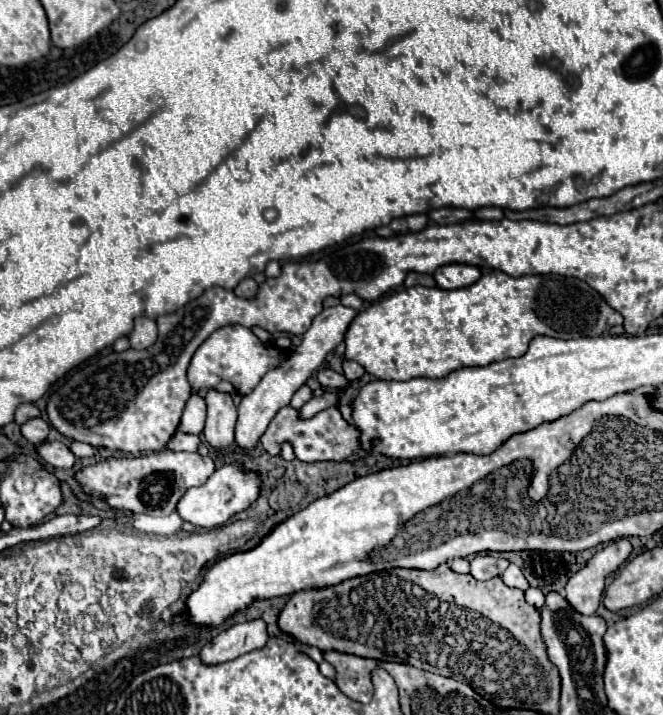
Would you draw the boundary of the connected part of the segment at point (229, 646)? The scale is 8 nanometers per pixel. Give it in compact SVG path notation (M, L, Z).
M263 619L231 625L201 649L201 659L207 665L225 663L243 653L261 649L267 643L267 639L269 633L267 633L267 623Z

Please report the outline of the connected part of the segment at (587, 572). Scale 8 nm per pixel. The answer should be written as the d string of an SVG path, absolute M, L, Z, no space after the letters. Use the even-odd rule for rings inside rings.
M617 539L595 553L587 567L569 579L565 587L565 599L569 605L581 615L593 615L601 603L605 577L611 575L629 557L629 553L631 545L627 539Z

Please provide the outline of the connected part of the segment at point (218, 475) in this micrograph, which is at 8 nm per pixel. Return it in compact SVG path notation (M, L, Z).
M237 463L225 465L219 471L215 471L207 483L195 487L195 489L187 489L187 493L183 493L183 497L179 499L177 505L177 515L183 521L189 521L197 527L205 527L205 529L213 529L213 527L221 527L231 515L245 511L259 495L259 479L253 473L243 473L239 471Z

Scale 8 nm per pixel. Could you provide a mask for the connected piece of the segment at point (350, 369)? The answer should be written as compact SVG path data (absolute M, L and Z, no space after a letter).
M343 359L343 373L349 381L355 381L363 375L363 367L357 363L357 361L349 361L349 359Z

